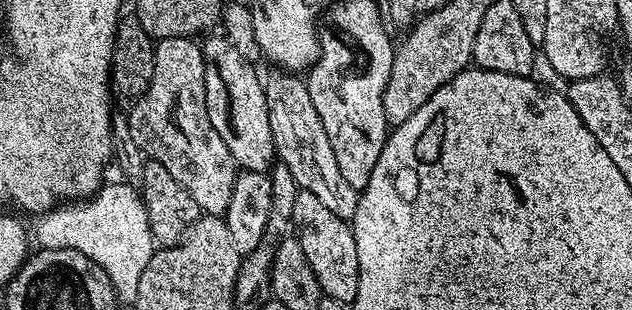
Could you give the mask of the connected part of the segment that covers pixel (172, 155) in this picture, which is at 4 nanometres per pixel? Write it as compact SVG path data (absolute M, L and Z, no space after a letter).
M176 36L156 41L155 74L151 86L136 101L137 104L127 112L129 133L135 146L150 160L157 160L171 173L171 178L195 198L198 209L206 216L224 217L227 206L231 204L231 190L239 171L237 163L231 158L231 150L223 146L223 138L211 126L207 118L205 105L205 59L201 45L196 39L187 36Z

